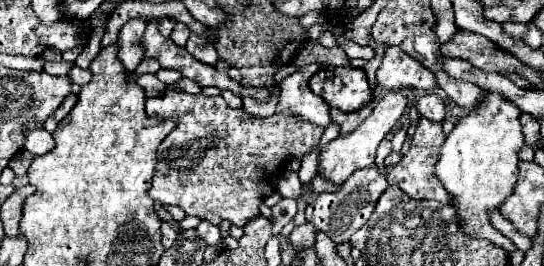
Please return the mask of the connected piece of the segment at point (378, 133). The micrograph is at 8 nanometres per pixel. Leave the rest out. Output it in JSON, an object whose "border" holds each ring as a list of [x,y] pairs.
{"border":[[[396,90],[396,92],[388,92],[382,100],[378,100],[376,108],[372,110],[372,114],[350,134],[340,134],[338,138],[334,138],[332,142],[328,142],[320,154],[318,154],[318,170],[316,174],[326,178],[332,184],[344,184],[348,180],[348,176],[360,168],[372,166],[376,160],[376,150],[378,144],[382,142],[382,138],[386,138],[386,134],[396,126],[396,122],[400,120],[404,108],[408,104],[408,94],[404,90]]]}

